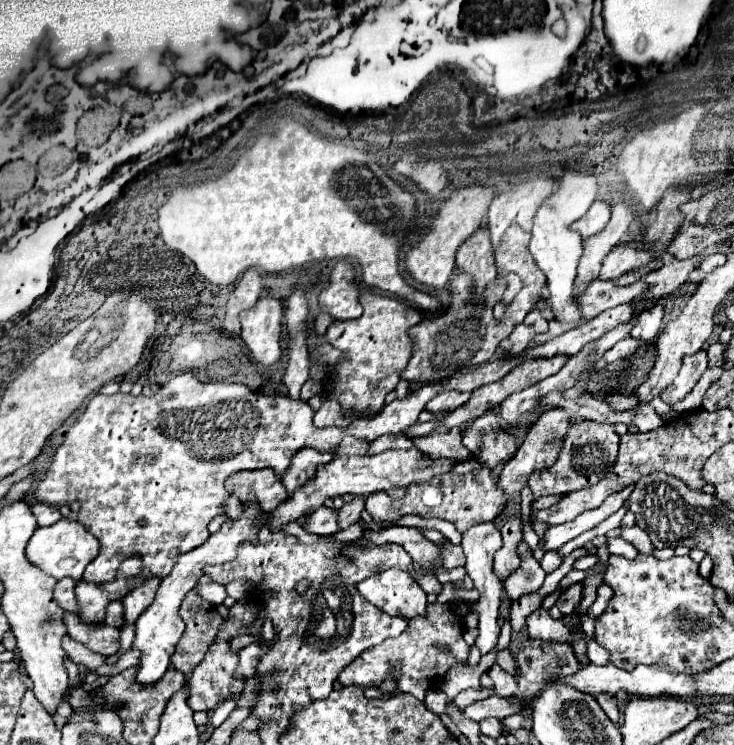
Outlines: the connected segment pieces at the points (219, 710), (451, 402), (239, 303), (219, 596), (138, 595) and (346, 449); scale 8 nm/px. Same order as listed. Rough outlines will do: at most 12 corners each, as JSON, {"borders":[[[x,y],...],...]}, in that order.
{"borders":[[[232,699],[222,702],[209,719],[219,727],[232,713],[236,703]],[[460,391],[438,393],[426,411],[440,415],[458,409],[470,399]],[[248,269],[228,297],[224,329],[240,333],[240,313],[256,305],[262,277]],[[220,583],[196,587],[212,605],[222,605],[226,589]],[[158,579],[146,581],[124,597],[126,623],[134,623],[154,601]],[[344,437],[334,455],[366,455],[368,441]]]}

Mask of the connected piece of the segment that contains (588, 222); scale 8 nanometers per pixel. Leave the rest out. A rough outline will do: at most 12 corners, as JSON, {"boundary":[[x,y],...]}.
{"boundary":[[594,201],[582,219],[572,223],[582,239],[602,231],[610,205]]}

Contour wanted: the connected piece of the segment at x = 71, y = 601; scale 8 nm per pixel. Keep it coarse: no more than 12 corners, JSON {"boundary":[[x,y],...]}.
{"boundary":[[60,579],[54,599],[64,611],[78,613],[74,581]]}

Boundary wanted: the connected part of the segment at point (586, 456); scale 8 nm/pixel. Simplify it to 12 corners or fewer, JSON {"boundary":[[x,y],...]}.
{"boundary":[[582,421],[558,461],[528,479],[542,495],[600,481],[620,437],[608,423]]}

